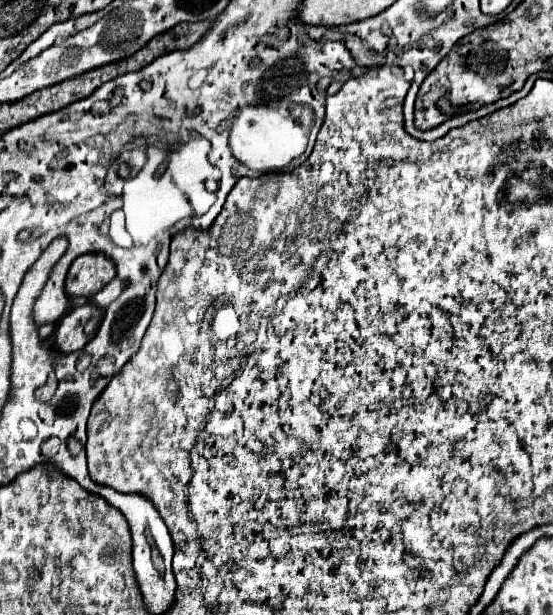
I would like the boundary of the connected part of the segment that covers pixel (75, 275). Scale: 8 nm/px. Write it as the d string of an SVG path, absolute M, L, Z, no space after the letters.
M87 253L77 257L67 273L65 291L71 299L93 297L117 275L115 263L103 253Z

